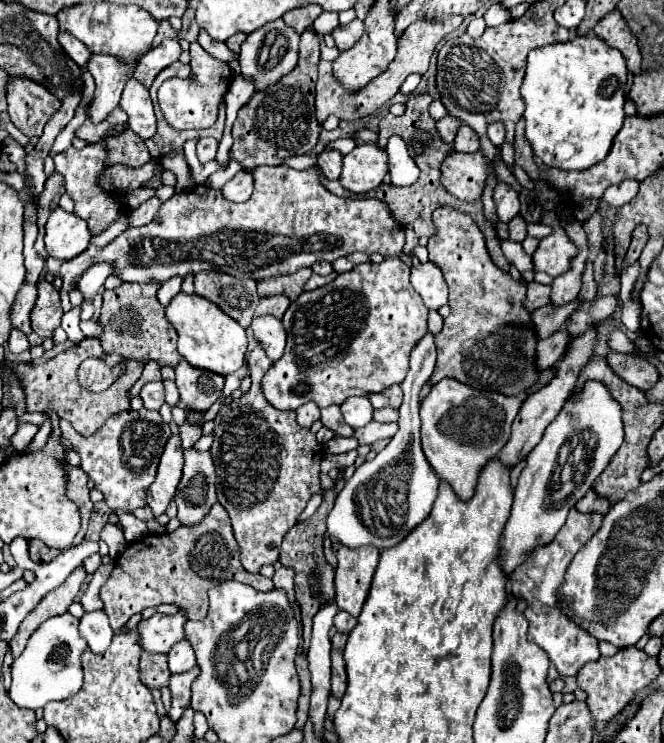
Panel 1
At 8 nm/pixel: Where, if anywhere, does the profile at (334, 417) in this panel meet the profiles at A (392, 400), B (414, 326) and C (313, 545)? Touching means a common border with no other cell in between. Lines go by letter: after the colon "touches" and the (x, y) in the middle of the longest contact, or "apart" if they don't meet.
A: apart
B: touches (330, 404)
C: apart

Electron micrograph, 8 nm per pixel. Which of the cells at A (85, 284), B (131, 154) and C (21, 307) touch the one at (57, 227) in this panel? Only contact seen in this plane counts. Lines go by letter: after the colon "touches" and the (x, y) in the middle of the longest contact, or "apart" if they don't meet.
A: apart
B: apart
C: apart

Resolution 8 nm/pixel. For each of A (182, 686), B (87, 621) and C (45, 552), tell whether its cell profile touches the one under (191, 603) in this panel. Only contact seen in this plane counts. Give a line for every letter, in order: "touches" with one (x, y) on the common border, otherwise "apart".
A: apart
B: touches (108, 621)
C: apart

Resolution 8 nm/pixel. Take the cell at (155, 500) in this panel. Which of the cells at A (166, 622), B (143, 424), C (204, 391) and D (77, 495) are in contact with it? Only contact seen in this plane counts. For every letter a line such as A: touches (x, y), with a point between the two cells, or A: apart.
A: apart
B: touches (156, 470)
C: apart
D: apart

